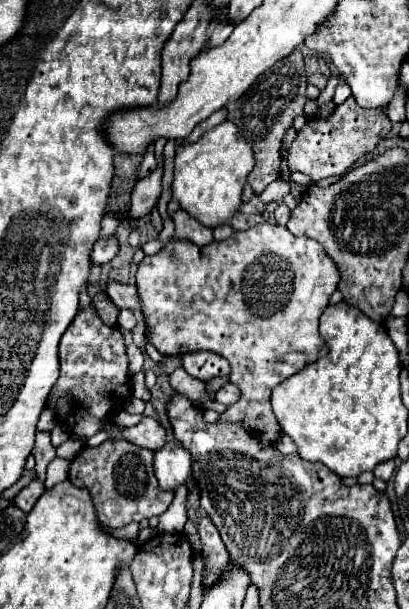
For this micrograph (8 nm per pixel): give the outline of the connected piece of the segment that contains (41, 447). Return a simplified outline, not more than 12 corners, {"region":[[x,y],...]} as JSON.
{"region":[[36,433],[32,455],[36,477],[44,481],[46,467],[56,457],[50,433]]}

